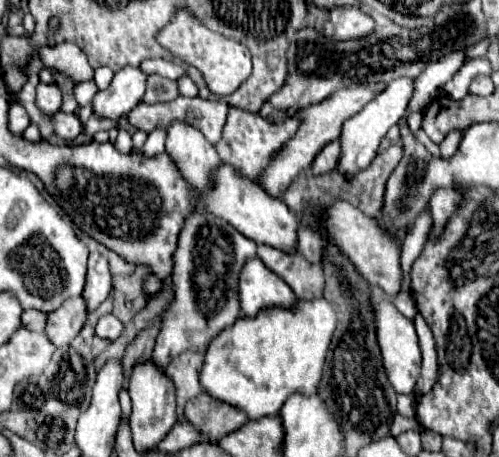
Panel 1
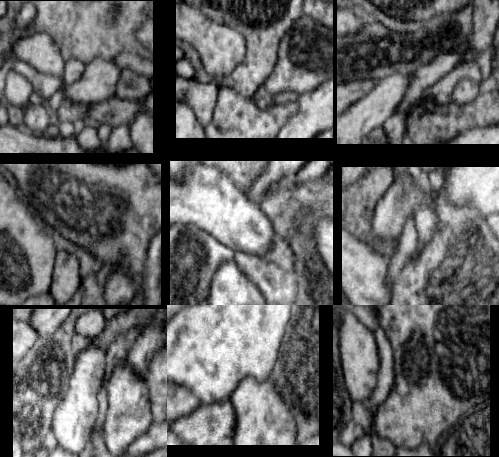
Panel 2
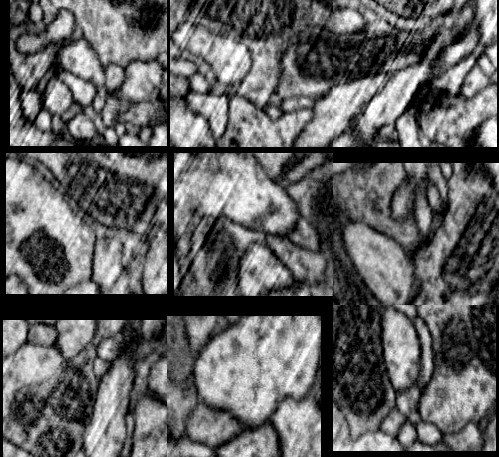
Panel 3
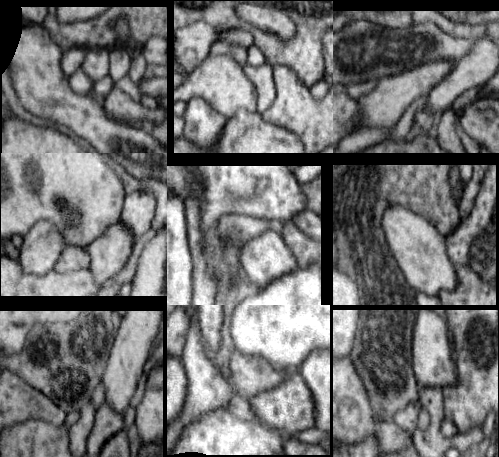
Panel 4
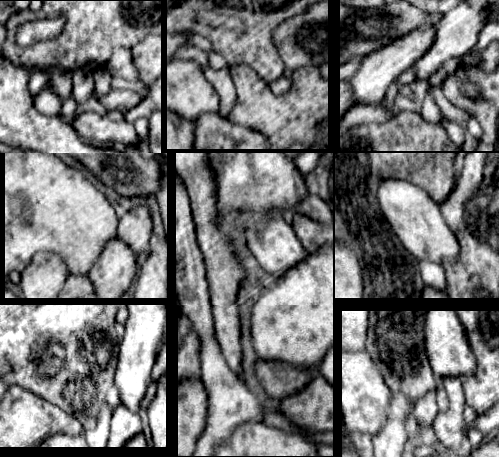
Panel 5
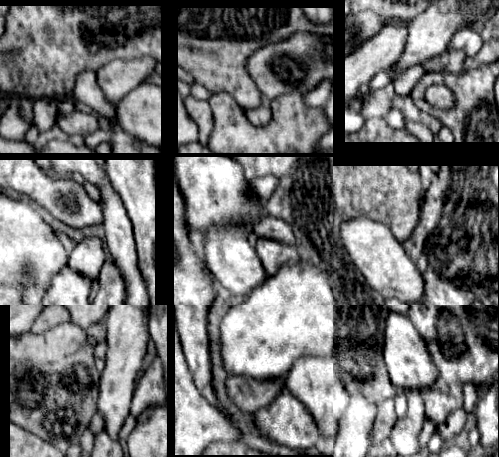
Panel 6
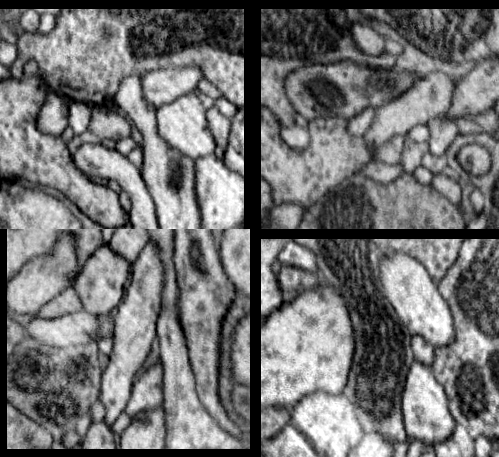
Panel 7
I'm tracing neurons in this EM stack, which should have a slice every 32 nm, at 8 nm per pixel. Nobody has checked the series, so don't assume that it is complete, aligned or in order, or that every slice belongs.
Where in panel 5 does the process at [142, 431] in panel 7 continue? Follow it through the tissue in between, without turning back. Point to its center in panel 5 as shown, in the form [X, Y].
[183, 421]

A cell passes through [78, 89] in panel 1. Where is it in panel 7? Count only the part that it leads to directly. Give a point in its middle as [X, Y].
[80, 114]

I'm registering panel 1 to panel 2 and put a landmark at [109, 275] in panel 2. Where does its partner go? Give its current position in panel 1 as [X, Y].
[143, 272]

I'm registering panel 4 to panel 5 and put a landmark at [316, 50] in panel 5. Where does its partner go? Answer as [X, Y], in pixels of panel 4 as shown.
[350, 68]

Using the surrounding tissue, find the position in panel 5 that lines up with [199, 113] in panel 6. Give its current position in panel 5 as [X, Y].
[219, 83]

